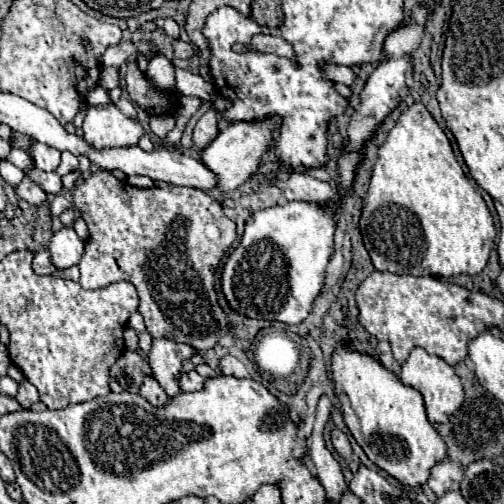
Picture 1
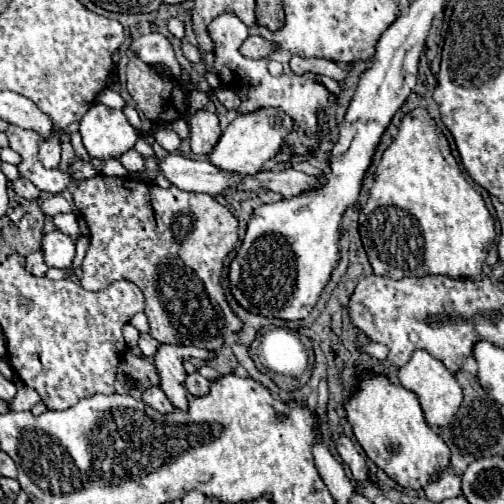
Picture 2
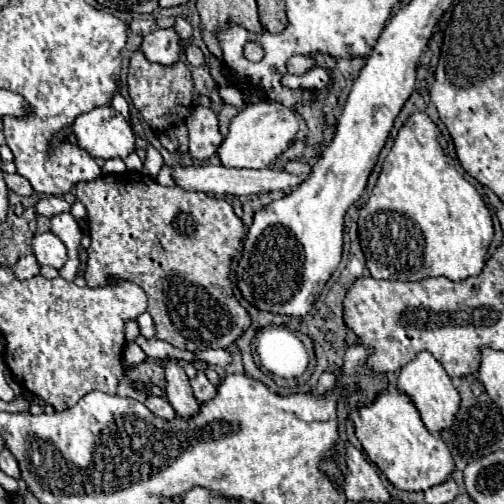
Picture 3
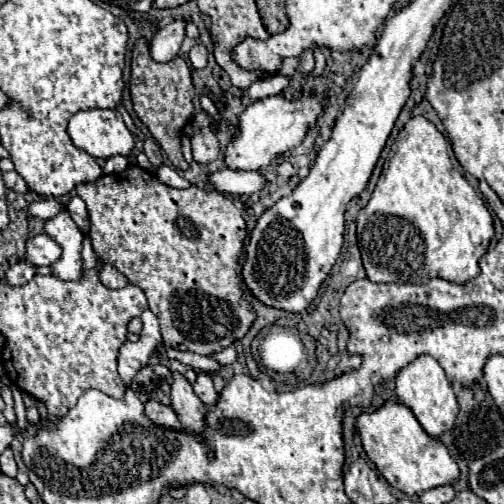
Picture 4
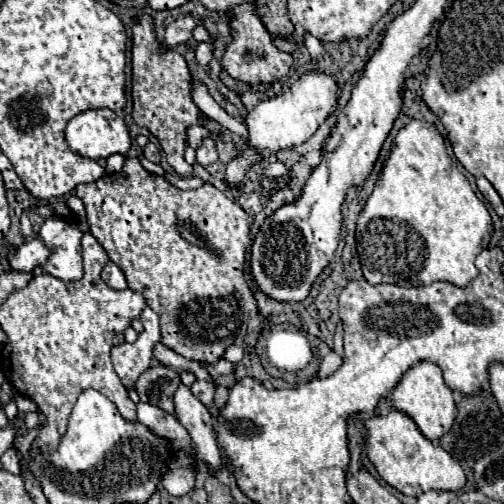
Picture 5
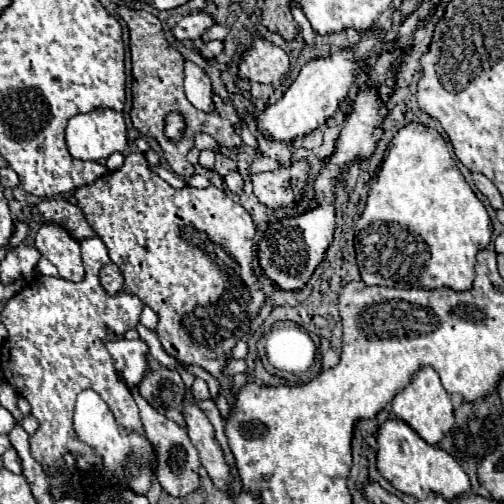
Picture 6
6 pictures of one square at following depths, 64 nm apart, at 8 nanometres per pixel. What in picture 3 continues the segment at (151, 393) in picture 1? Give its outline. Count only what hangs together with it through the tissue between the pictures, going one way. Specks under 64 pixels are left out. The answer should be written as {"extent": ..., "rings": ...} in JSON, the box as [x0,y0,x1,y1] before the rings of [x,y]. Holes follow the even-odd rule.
{"extent":[144,396,176,420],"rings":[[[148,396],[144,404],[146,404],[156,416],[160,416],[160,418],[170,420],[172,416],[176,416],[176,412],[174,412],[174,408],[170,406],[170,402],[168,402],[166,398],[162,398],[162,396]]]}

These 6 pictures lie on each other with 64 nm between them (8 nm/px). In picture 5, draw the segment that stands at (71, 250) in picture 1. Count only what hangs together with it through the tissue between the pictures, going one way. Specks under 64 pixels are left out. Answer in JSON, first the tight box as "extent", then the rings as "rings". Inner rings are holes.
{"extent":[10,238,52,270],"rings":[[[32,238],[32,240],[26,240],[10,256],[10,266],[16,270],[34,270],[36,266],[44,266],[50,256],[52,256],[52,248],[44,244],[42,238]]]}

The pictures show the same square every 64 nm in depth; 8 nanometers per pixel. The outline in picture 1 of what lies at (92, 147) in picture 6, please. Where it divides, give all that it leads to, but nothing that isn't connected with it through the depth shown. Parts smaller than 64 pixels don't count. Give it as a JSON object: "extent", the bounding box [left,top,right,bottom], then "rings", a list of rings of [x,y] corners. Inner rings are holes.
{"extent":[84,104,144,148],"rings":[[[114,104],[90,106],[84,118],[84,138],[96,148],[102,146],[134,146],[144,134],[138,120],[124,116]]]}

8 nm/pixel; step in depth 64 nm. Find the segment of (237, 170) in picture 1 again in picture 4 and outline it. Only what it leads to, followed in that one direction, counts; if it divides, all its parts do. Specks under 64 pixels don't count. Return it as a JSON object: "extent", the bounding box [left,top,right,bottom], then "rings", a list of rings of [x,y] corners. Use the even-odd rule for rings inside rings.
{"extent":[224,94,322,170],"rings":[[[302,94],[300,100],[284,96],[268,96],[264,100],[252,102],[240,116],[236,124],[236,134],[232,136],[224,162],[232,170],[262,170],[276,156],[282,156],[290,148],[296,148],[306,132],[312,128],[316,118],[322,114],[322,98],[316,94]]]}

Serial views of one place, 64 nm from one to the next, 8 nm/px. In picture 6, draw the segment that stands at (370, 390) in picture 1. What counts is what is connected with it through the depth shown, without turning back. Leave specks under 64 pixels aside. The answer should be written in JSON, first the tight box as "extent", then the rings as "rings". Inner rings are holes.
{"extent":[376,418,470,500],"rings":[[[388,418],[376,432],[376,466],[378,472],[398,490],[414,498],[426,498],[430,492],[442,494],[446,500],[452,500],[470,490],[468,474],[462,466],[438,446],[424,442],[404,420]]]}

